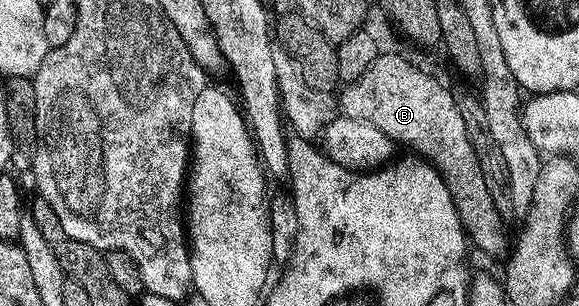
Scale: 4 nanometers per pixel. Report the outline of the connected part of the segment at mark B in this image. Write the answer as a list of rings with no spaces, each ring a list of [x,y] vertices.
[[[384,51],[374,59],[374,63],[370,63],[370,67],[366,71],[362,71],[362,75],[358,75],[358,79],[347,82],[339,90],[339,93],[338,109],[343,116],[354,119],[358,123],[370,123],[370,127],[378,127],[378,131],[385,133],[393,143],[405,141],[412,148],[409,150],[413,154],[430,161],[433,167],[440,172],[450,195],[456,203],[456,210],[464,223],[468,240],[475,248],[477,245],[484,253],[500,253],[503,251],[504,237],[500,234],[502,222],[499,219],[498,212],[495,211],[490,195],[486,191],[486,184],[482,177],[482,170],[478,165],[478,158],[470,145],[470,139],[467,138],[466,123],[461,106],[456,106],[455,99],[434,78],[419,73],[408,62],[403,61],[398,54]]]

